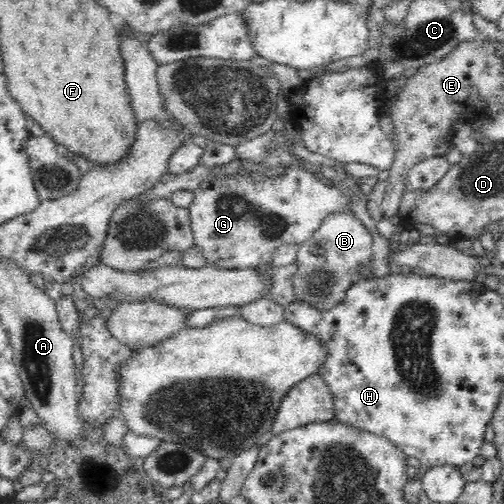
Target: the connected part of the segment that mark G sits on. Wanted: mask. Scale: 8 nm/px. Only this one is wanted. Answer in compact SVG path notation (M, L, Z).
M288 168L283 175L261 182L254 182L246 173L230 179L225 176L224 179L201 183L194 194L194 202L188 208L194 241L208 264L221 269L259 267L272 263L273 252L278 246L306 242L330 213L350 209L352 203L347 194L338 188L328 187L302 168Z

